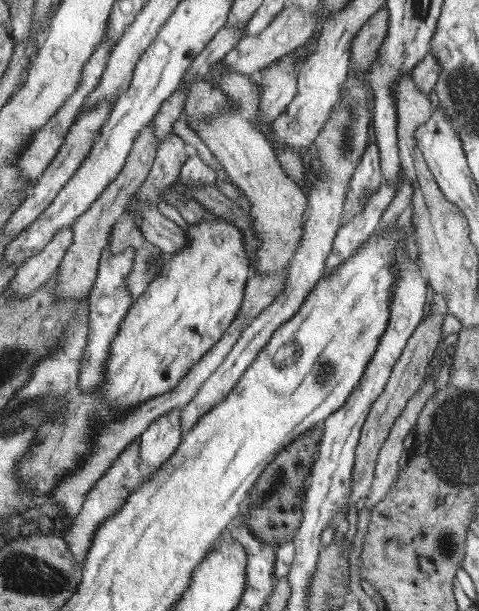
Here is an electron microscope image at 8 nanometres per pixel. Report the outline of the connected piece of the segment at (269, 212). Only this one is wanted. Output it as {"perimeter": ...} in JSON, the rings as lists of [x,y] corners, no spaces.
{"perimeter":[[[197,77],[195,81],[188,84],[183,102],[183,118],[189,128],[200,136],[206,147],[212,151],[216,159],[220,161],[226,174],[230,176],[233,184],[236,184],[241,194],[246,195],[250,201],[250,217],[252,217],[252,229],[254,229],[254,239],[251,243],[256,246],[256,272],[268,273],[268,271],[280,271],[289,265],[292,257],[300,247],[301,239],[304,234],[304,211],[308,208],[308,195],[294,184],[292,179],[285,175],[284,169],[276,156],[270,141],[262,135],[248,117],[244,116],[239,110],[227,105],[227,97],[223,91],[212,86],[212,82],[206,77]]]}

